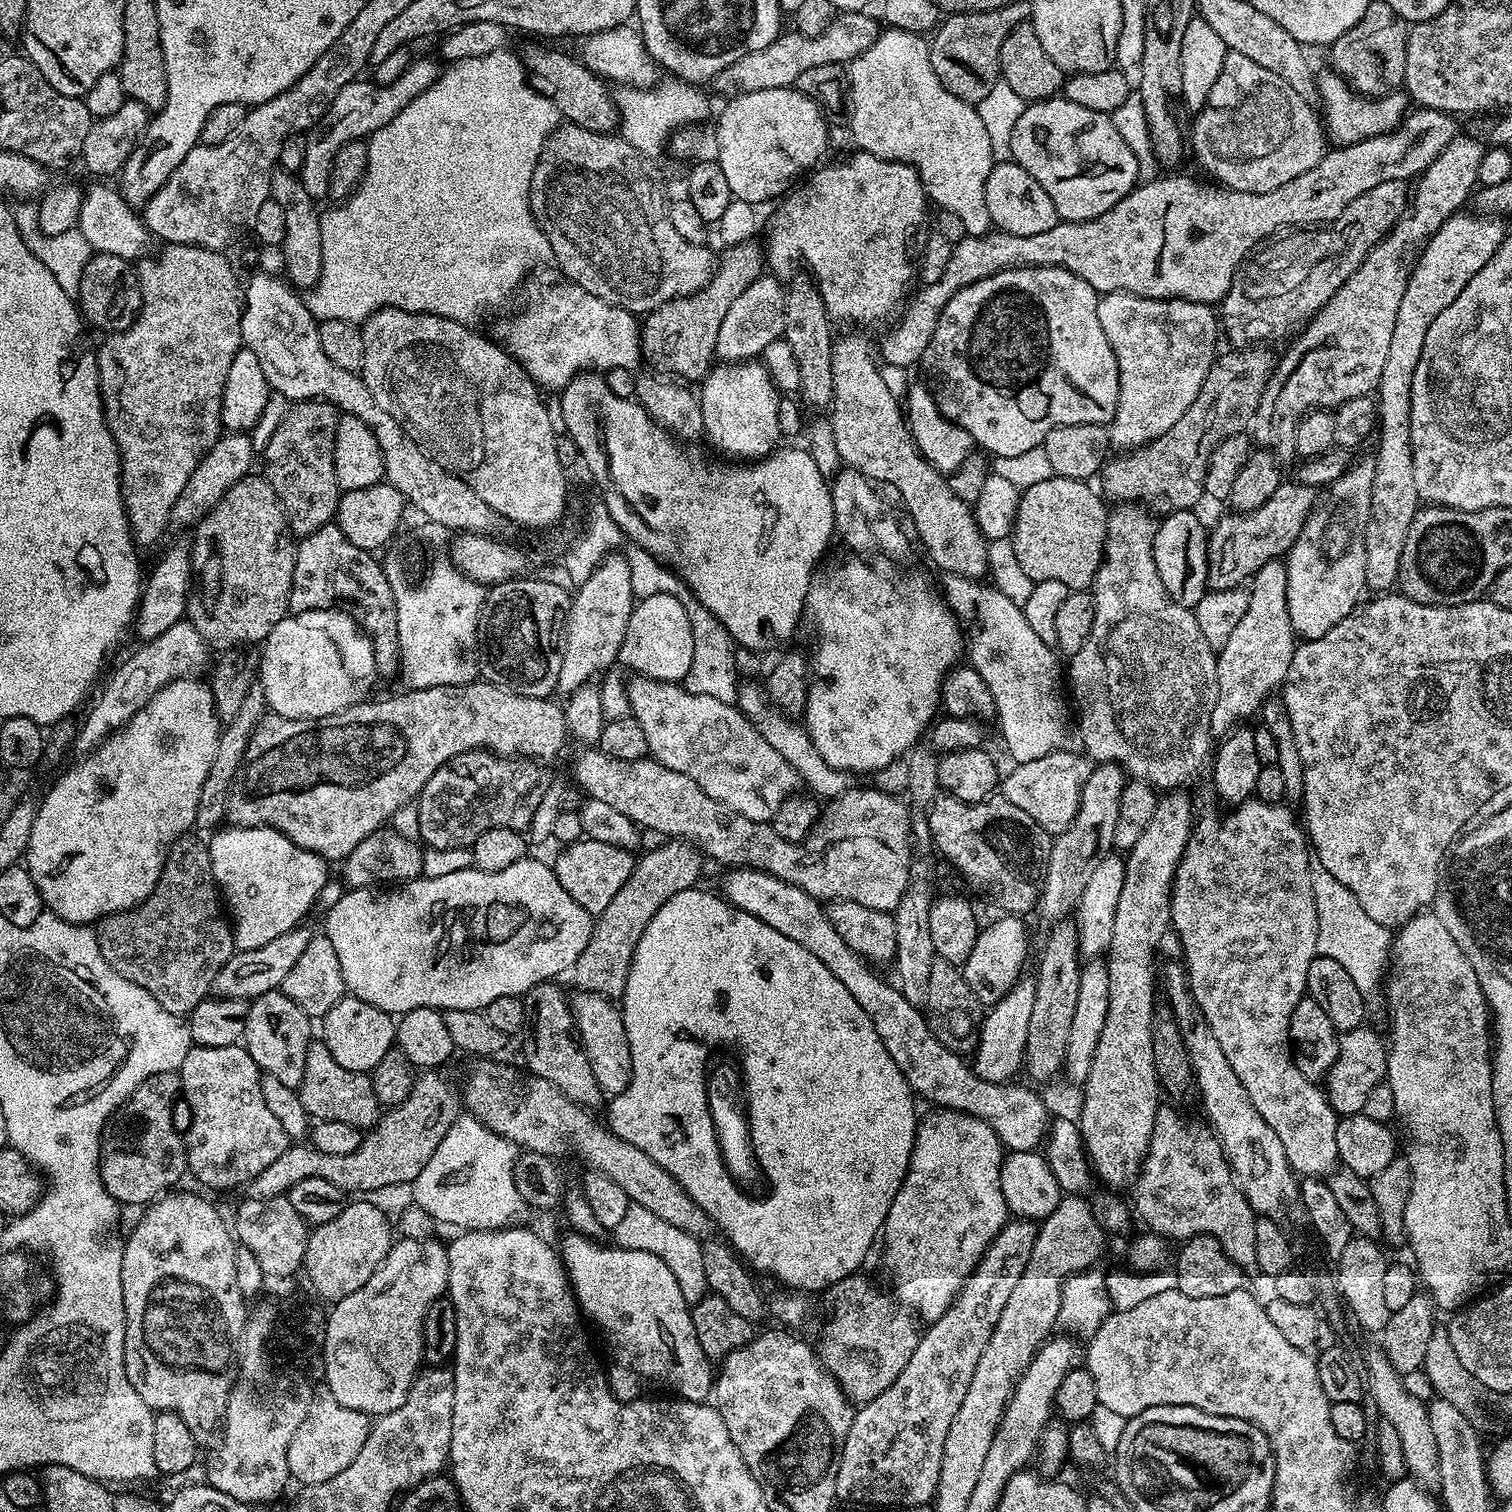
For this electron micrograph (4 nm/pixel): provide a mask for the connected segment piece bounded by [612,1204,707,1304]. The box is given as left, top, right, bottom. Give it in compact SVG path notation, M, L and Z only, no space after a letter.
M629 1205L626 1216L618 1222L618 1226L612 1230L612 1236L615 1236L615 1243L626 1249L646 1250L658 1258L662 1258L666 1266L670 1267L670 1272L678 1281L678 1286L682 1289L683 1297L689 1304L696 1303L707 1293L707 1284L705 1282L705 1270L703 1269L702 1254L704 1253L701 1241L684 1230L665 1222L652 1214L645 1207Z

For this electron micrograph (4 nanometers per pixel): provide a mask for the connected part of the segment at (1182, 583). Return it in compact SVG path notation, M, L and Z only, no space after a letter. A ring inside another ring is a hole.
M1195 511L1169 512L1156 525L1154 534L1154 562L1158 566L1158 578L1166 586L1166 594L1183 608L1194 609L1202 600L1208 586L1208 538L1206 524L1196 517Z

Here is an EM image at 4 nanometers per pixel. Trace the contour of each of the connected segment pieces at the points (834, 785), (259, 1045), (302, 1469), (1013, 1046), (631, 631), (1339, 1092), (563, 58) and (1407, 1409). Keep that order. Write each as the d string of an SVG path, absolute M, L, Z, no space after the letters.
M759 683L739 685L738 707L758 730L758 734L762 734L762 738L766 738L766 742L770 742L770 746L774 746L774 750L778 750L778 754L782 754L782 758L786 758L786 762L794 766L805 789L808 787L810 791L824 796L823 798L835 798L850 787L849 777L830 766L830 762L826 762L826 758L822 758L822 754L814 750L814 742L809 738L808 730L803 723L796 721L795 724L792 720L784 720L785 713L773 707Z
M283 991L267 992L248 1005L242 1047L254 1058L263 1075L278 1078L283 1085L296 1090L302 1082L302 1070L306 1070L306 1050L314 1040L312 1024L313 1021Z
M317 1387L312 1393L306 1418L302 1418L302 1426L298 1426L294 1438L290 1438L289 1477L293 1481L300 1480L301 1485L326 1482L326 1478L334 1478L334 1474L346 1470L346 1466L358 1458L358 1450L362 1450L362 1442L366 1442L369 1427L370 1417L365 1412L342 1406L342 1402L334 1398L328 1387Z
M1021 978L997 1004L991 1005L983 1013L974 1055L970 1060L972 1071L980 1079L989 1080L995 1084L1003 1084L1011 1081L1015 1077L1012 1075L1024 1068L1026 1030L1030 1030L1030 1014L1034 1010L1035 993L1035 979Z
M640 602L633 607L619 659L625 660L633 673L649 680L680 682L691 668L692 646L686 610L677 602L660 603L664 602Z
M1361 1026L1340 1036L1340 1049L1334 1066L1330 1066L1322 1087L1327 1095L1328 1104L1335 1110L1337 1117L1361 1115L1366 1106L1366 1098L1374 1086L1385 1083L1388 1074L1388 1048L1386 1040L1369 1026Z
M528 48L522 52L522 63L528 82L538 94L550 98L561 117L569 124L582 126L582 130L613 133L619 127L619 112L609 85L587 68L583 61L564 52L547 52L544 48Z
M1376 1346L1365 1354L1364 1368L1366 1390L1370 1395L1370 1400L1372 1396L1377 1410L1380 1411L1379 1419L1390 1422L1390 1426L1394 1426L1394 1430L1398 1430L1398 1439L1402 1441L1402 1455L1406 1458L1408 1476L1422 1488L1439 1489L1438 1445L1430 1426L1428 1404L1423 1400L1413 1398L1406 1391L1406 1386L1402 1386L1402 1374L1398 1370L1394 1370L1394 1366L1390 1366L1390 1358L1386 1358L1383 1347Z

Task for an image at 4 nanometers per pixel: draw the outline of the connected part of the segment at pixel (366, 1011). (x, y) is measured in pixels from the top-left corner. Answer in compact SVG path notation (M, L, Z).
M345 994L338 1003L330 1006L322 1018L322 1024L322 1042L330 1054L334 1054L334 1062L338 1062L338 1066L346 1066L346 1070L371 1073L396 1042L396 1020L378 1006L372 1006L351 994Z

